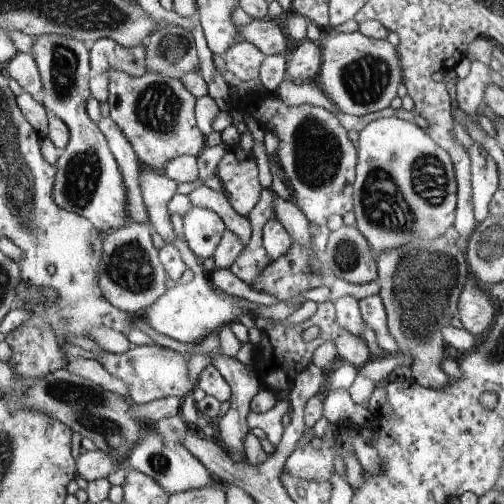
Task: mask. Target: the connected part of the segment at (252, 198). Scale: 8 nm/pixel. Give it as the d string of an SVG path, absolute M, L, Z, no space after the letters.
M237 144L229 146L228 153L219 163L217 176L233 208L248 217L265 190L259 182L259 168L251 150L245 151Z

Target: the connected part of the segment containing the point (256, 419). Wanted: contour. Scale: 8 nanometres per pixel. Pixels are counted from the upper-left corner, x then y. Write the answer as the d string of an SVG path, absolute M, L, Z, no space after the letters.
M280 401L271 410L264 413L251 411L248 423L250 428L261 428L265 431L268 440L276 448L285 440L284 432L286 426L283 424L283 417L291 411L291 404Z

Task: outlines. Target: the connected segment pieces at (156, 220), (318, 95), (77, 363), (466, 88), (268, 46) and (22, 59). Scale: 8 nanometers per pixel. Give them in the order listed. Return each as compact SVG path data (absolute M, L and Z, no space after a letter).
M143 167L141 188L147 205L149 222L157 228L158 234L167 245L177 242L177 234L173 230L169 202L177 194L179 183L169 178L164 171Z
M285 79L281 86L277 88L276 95L283 99L289 106L299 106L309 103L318 107L323 107L337 116L341 114L338 106L321 90L311 82L295 82L293 79Z
M74 357L70 358L69 362L68 369L71 372L77 373L86 379L91 379L111 392L130 398L129 385L118 376L111 374L101 361L95 358Z
M478 60L469 64L469 74L456 81L456 100L459 108L466 114L476 114L479 104L483 102L484 87L492 83L490 67Z
M270 17L255 19L244 27L239 27L240 39L256 44L266 55L288 56L289 42L283 28Z
M18 52L5 67L6 74L13 77L24 92L40 98L44 90L43 76L34 54Z

